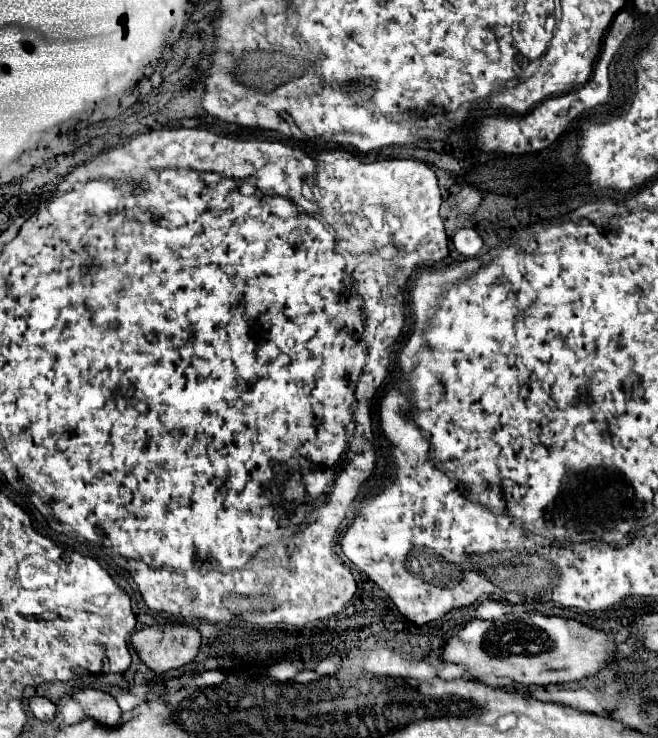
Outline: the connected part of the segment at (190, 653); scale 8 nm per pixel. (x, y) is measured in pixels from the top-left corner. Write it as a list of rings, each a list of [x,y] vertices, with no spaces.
[[[183,624],[147,626],[131,636],[141,660],[157,674],[189,664],[201,646],[199,630]]]

